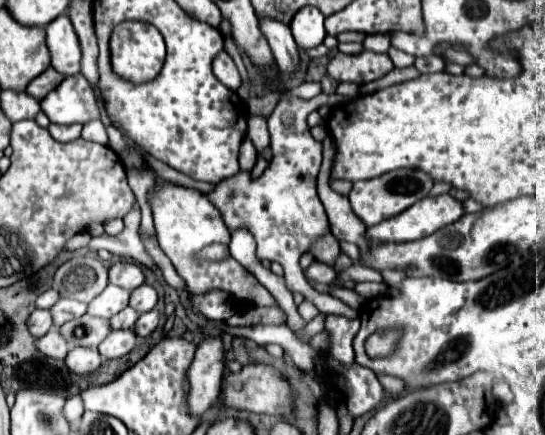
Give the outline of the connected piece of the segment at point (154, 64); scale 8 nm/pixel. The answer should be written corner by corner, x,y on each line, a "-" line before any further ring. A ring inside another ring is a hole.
125,21
114,27
110,35
110,65
118,77
130,83
152,81
160,73
164,57
164,39
154,25
140,21

